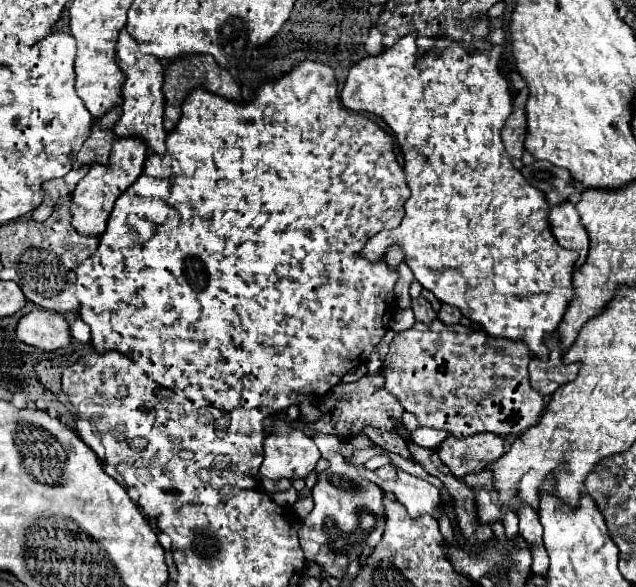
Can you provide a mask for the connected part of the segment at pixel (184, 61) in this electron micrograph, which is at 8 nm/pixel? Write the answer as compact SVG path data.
M195 54L191 58L179 58L169 62L167 72L165 72L165 84L163 84L163 94L165 94L165 116L163 116L163 126L167 132L173 130L173 126L177 126L179 118L181 118L181 104L185 102L185 98L189 96L189 92L197 90L197 88L205 88L211 94L223 96L231 102L243 102L241 100L241 92L237 82L231 78L231 74L227 70L223 70L221 66L217 66L217 62L213 60L213 56L203 56L203 54Z

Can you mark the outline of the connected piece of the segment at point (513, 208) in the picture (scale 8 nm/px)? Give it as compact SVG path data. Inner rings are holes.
M415 34L401 38L381 56L367 56L357 62L341 90L341 104L353 112L369 112L379 116L397 140L403 152L403 172L411 198L407 212L395 230L381 230L361 256L369 262L379 262L389 246L397 244L403 250L405 264L425 290L431 290L437 300L461 310L471 322L479 324L487 336L523 340L533 358L547 360L549 352L543 338L559 326L573 294L573 266L579 254L565 250L553 238L545 214L549 204L525 182L519 170L513 168L501 142L501 128L513 111L508 81L499 70L501 46L467 54L459 42L453 42L437 58L435 52L417 58Z

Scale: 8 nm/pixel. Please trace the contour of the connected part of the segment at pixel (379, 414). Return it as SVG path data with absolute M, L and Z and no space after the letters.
M381 372L363 376L361 380L357 380L353 384L345 384L345 382L337 384L333 390L329 390L329 394L323 396L323 400L317 404L317 408L319 408L321 416L315 422L303 422L299 418L293 422L293 428L301 430L309 438L313 438L313 434L317 434L317 432L333 434L341 442L347 442L353 436L361 434L365 426L373 426L373 428L379 428L385 432L397 432L401 428L401 416L405 412L401 402L385 390L385 378Z

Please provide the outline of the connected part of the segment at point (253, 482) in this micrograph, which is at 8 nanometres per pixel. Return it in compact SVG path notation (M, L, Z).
M91 350L91 354L83 356L77 364L69 366L63 372L63 392L69 398L73 414L77 418L89 420L91 426L93 426L93 432L101 436L101 442L103 442L105 452L107 452L105 464L113 464L117 474L125 482L125 486L127 488L135 488L139 492L139 500L137 502L139 502L139 506L143 508L143 512L147 516L155 518L161 510L179 510L181 506L195 506L195 504L211 500L213 494L229 494L229 498L231 498L239 490L259 490L257 488L259 486L259 466L261 466L261 458L263 458L263 414L259 410L233 410L233 412L228 411L227 414L221 416L222 412L215 410L211 404L207 406L203 402L197 402L197 398L185 398L181 392L160 387L149 376L145 376L142 367L133 366L123 354L117 354L117 352L97 354L95 350Z

